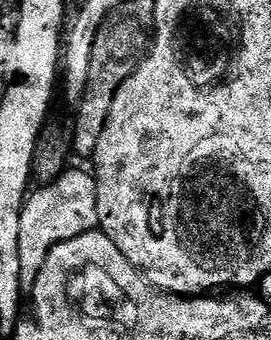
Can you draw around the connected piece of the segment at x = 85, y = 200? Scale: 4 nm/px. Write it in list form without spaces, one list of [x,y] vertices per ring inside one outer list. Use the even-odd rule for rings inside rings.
[[[68,168],[49,185],[32,189],[26,195],[23,210],[19,213],[17,236],[17,256],[21,256],[21,284],[24,291],[31,291],[37,280],[37,272],[41,272],[41,264],[45,264],[45,256],[49,256],[57,244],[73,240],[73,236],[81,236],[98,225],[97,184],[90,169]]]

